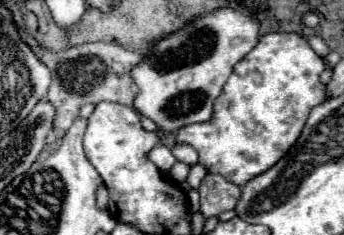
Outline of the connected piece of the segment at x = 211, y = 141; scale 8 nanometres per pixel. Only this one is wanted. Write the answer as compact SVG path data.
M266 34L260 38L260 42L250 50L236 66L228 82L224 84L222 94L218 100L214 100L214 116L208 122L202 124L188 124L186 128L178 130L176 142L190 144L198 156L200 164L208 168L208 172L222 174L226 180L234 184L246 184L254 176L262 174L270 166L274 166L298 140L304 122L310 114L310 110L324 100L326 88L320 82L320 74L324 70L322 58L310 48L308 40L298 34Z

